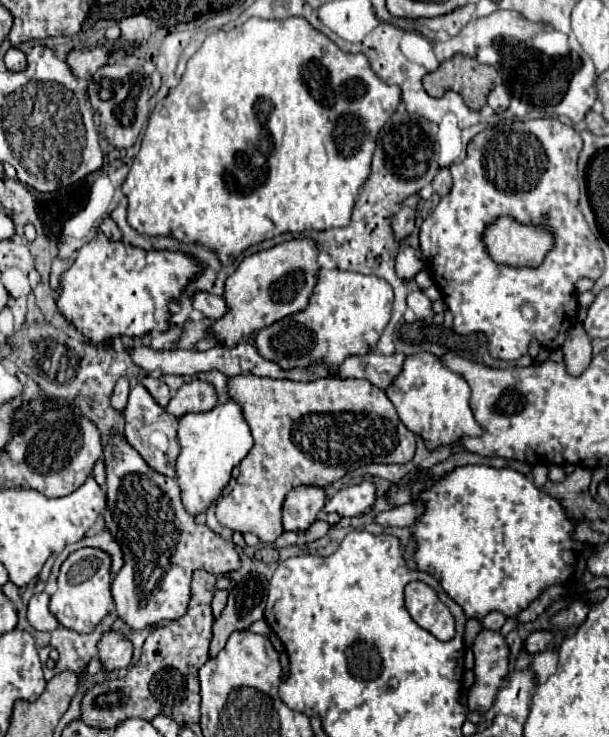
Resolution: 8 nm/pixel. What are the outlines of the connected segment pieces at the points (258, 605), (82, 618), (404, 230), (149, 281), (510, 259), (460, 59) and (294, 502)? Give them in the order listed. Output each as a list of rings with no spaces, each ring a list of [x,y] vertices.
[[[249,573],[231,591],[227,607],[213,625],[213,639],[209,657],[213,659],[227,643],[233,631],[247,629],[253,621],[263,619],[263,609],[267,603],[267,577],[259,573]]]
[[[91,547],[79,549],[65,559],[57,579],[59,589],[57,593],[51,595],[51,603],[49,603],[49,609],[57,617],[59,625],[73,629],[77,633],[89,633],[115,607],[109,591],[111,585],[109,567],[111,567],[109,555]]]
[[[401,207],[395,215],[393,215],[393,231],[395,231],[395,237],[399,241],[403,241],[413,229],[415,229],[415,207]]]
[[[97,233],[97,237],[83,245],[77,253],[75,263],[61,275],[59,287],[57,287],[57,309],[61,315],[77,329],[81,335],[95,343],[97,347],[109,347],[109,341],[115,337],[145,337],[147,333],[155,331],[167,331],[169,329],[169,303],[179,303],[179,297],[187,283],[197,279],[203,273],[203,265],[185,251],[145,251],[139,247],[125,245],[123,241],[111,243],[103,237],[103,233]]]
[[[507,215],[497,217],[493,223],[489,223],[485,227],[481,239],[487,247],[489,257],[495,263],[501,263],[507,267],[539,267],[543,263],[543,259],[547,257],[547,253],[555,247],[555,235],[545,223],[525,225],[525,223],[519,223],[517,219],[507,217]]]
[[[455,55],[451,61],[443,61],[437,71],[423,77],[423,87],[431,97],[443,97],[447,91],[461,93],[463,101],[479,111],[487,105],[487,95],[493,89],[497,69],[481,65],[477,59]]]
[[[295,487],[287,493],[283,503],[283,529],[285,531],[307,531],[307,527],[317,519],[317,513],[325,505],[323,489],[315,487]]]

